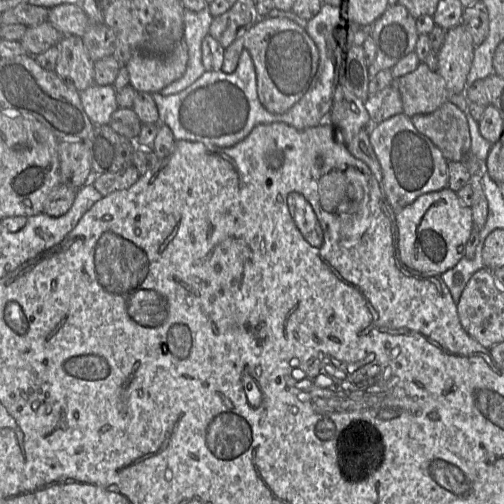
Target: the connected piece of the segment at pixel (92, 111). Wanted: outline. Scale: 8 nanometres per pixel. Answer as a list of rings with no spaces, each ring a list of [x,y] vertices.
[[[93,84],[80,92],[81,104],[94,125],[106,125],[118,109],[117,91],[112,85]]]

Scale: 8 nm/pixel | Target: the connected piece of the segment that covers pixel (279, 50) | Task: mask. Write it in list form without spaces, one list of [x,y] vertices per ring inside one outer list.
[[[264,17],[225,49],[224,73],[236,70],[244,49],[249,51],[255,67],[261,104],[272,114],[287,112],[304,95],[317,68],[319,55],[313,40],[302,27],[288,18]]]

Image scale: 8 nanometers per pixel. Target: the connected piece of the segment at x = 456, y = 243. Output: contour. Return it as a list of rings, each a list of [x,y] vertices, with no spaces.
[[[449,187],[420,195],[395,216],[397,254],[407,268],[427,275],[441,275],[464,256],[473,229],[472,209],[463,205]]]

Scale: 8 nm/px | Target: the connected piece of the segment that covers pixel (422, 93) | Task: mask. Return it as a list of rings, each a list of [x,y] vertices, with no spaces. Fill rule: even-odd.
[[[421,62],[416,70],[394,79],[403,103],[403,113],[409,117],[428,114],[439,108],[450,97],[445,80]]]

